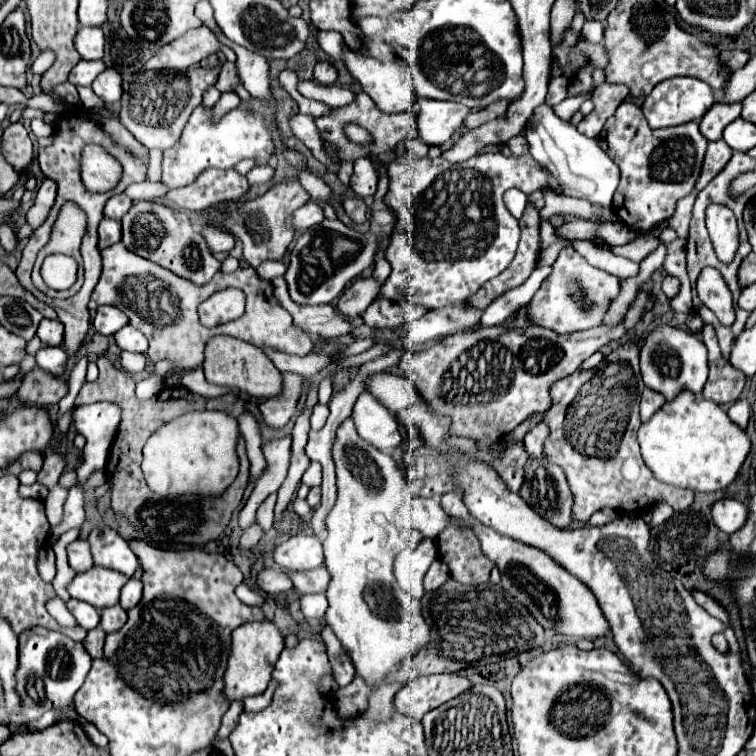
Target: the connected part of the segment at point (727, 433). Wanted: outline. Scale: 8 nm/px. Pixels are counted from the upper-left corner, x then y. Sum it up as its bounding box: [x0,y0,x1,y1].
[638,391,752,493]

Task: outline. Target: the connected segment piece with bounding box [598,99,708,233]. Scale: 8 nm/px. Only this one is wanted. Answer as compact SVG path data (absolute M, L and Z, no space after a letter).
M632 99L620 103L616 113L606 121L598 141L622 171L614 201L616 217L620 217L620 221L630 225L638 233L660 227L674 215L676 203L694 191L708 145L708 139L700 133L698 123L684 123L680 127L668 129L650 129L648 121L644 119L642 107Z

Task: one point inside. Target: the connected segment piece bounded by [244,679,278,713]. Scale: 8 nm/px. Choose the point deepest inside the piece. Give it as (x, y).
(257, 703)

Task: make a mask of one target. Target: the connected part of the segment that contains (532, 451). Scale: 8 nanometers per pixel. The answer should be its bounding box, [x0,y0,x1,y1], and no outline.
[524,422,549,458]

